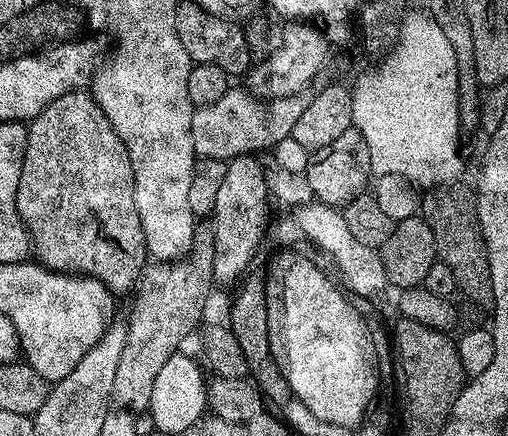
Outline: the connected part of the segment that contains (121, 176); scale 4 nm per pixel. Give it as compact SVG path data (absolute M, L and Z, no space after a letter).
M76 89L57 97L27 127L17 213L31 234L33 255L51 271L90 275L113 293L127 291L139 281L149 263L145 233L135 204L135 178L129 153L94 94Z

